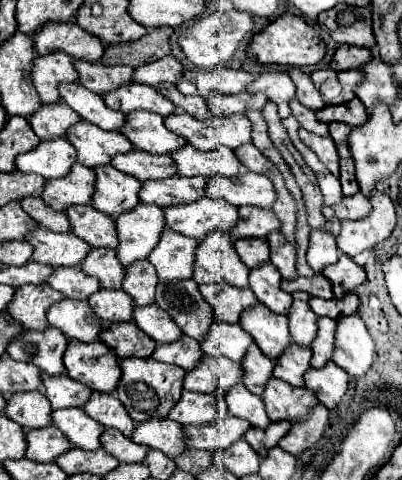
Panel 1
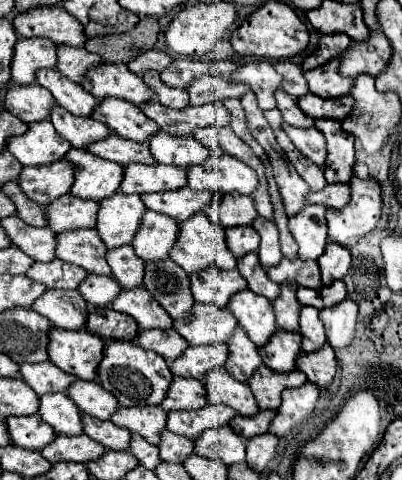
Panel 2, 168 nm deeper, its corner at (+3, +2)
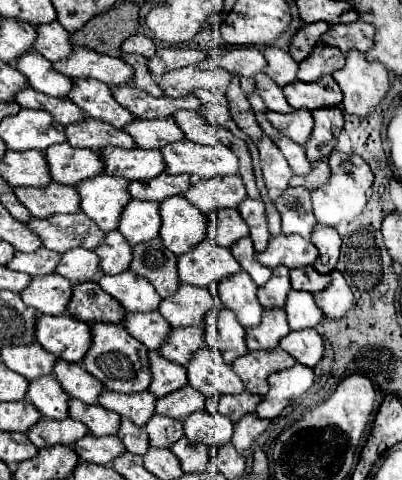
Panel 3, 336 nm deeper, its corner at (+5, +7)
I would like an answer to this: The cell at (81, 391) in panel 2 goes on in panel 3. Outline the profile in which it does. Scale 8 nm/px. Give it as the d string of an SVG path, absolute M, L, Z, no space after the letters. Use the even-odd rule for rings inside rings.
M57 360L53 374L71 398L83 400L85 404L99 404L99 396L103 392L101 382L89 376L81 364L67 364L63 360Z

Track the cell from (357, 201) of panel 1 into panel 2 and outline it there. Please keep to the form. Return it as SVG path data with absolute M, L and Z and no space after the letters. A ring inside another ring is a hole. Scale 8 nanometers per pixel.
M333 183L327 185L321 191L311 191L307 195L307 203L319 203L325 207L333 207L333 209L341 209L343 205L347 205L347 197L349 197L349 189L345 183Z

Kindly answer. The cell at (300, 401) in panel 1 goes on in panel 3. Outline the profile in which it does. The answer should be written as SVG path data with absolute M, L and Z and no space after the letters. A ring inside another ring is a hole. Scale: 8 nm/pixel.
M281 348L275 352L247 352L241 360L233 362L233 370L243 380L247 392L265 396L269 392L267 378L275 372L287 370L295 364L295 360Z

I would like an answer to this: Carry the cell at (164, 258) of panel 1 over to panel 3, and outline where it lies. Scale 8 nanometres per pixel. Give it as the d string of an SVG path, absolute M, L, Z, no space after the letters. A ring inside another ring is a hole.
M131 200L125 206L125 212L121 214L119 222L119 232L131 246L157 238L159 230L161 230L161 216L157 202Z

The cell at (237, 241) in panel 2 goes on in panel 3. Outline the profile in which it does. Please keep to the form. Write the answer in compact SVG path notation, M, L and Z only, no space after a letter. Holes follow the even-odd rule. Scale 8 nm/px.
M217 208L213 212L211 236L223 248L231 248L237 240L249 236L249 226L241 220L241 214L233 208Z

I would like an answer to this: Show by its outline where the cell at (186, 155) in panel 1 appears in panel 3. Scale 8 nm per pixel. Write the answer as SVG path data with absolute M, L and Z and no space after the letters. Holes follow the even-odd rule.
M163 118L163 120L133 120L129 128L125 128L133 136L139 148L143 150L161 150L165 144L181 142L185 140L185 134L181 128L177 128L173 118Z

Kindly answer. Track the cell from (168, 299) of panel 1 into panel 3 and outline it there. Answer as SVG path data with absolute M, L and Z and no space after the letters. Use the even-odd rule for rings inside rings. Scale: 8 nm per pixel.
M159 238L133 246L131 272L147 278L161 298L169 298L179 288L177 256L169 252Z

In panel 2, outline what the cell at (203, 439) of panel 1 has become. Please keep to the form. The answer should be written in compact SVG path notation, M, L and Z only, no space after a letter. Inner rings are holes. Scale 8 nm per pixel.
M207 403L205 407L193 409L193 411L169 411L167 429L195 441L199 433L203 433L205 429L229 423L231 417L235 415L237 413L233 409L227 409L227 405L223 403L217 403L217 405Z

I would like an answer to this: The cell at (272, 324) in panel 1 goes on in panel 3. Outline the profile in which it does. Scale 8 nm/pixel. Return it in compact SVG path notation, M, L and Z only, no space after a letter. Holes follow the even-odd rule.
M237 272L237 276L219 280L217 286L223 306L237 314L237 320L243 328L255 328L261 324L263 308L257 300L257 284L253 284L245 272Z

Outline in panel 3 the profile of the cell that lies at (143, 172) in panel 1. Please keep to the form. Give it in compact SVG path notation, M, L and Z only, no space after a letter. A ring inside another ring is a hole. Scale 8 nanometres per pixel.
M87 118L81 124L71 124L65 128L67 142L75 148L89 148L89 150L103 150L107 146L119 148L137 148L133 138L125 130L115 130L113 126Z

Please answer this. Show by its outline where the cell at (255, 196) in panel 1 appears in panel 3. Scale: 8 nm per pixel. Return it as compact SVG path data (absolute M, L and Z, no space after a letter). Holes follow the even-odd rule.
M181 140L161 148L161 154L165 158L167 172L171 174L189 174L199 176L201 180L209 180L215 174L239 174L237 156L221 142L215 146L201 146L189 140Z

